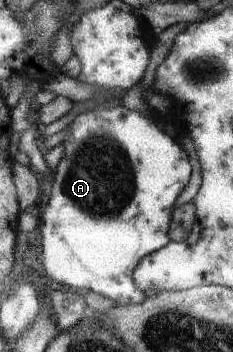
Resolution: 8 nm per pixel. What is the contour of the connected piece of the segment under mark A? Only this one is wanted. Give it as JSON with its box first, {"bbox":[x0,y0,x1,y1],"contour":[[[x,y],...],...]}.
{"bbox":[41,101,193,306],"contour":[[[119,101],[101,102],[99,104],[86,107],[85,110],[72,120],[66,120],[69,129],[65,135],[65,157],[64,161],[55,171],[56,182],[54,183],[51,199],[46,208],[41,221],[42,244],[44,248],[44,271],[49,275],[49,279],[59,281],[59,285],[63,285],[65,289],[77,292],[96,292],[104,297],[113,299],[121,306],[131,305],[131,303],[145,303],[147,293],[143,291],[143,287],[139,287],[139,283],[135,281],[135,273],[144,258],[155,254],[157,251],[164,249],[173,242],[169,231],[171,231],[171,223],[173,220],[173,211],[177,208],[177,201],[181,197],[181,193],[187,189],[187,185],[191,183],[193,177],[193,163],[189,159],[187,151],[184,147],[169,133],[166,133],[164,127],[159,125],[160,116],[155,116],[152,112],[149,116],[143,115],[139,111],[133,111],[122,105]]]}

